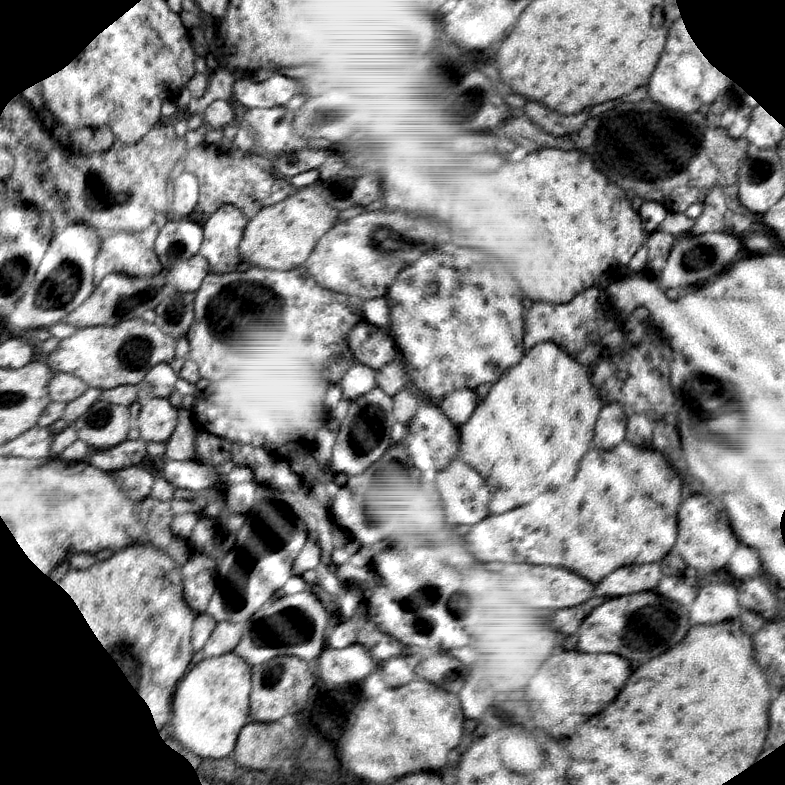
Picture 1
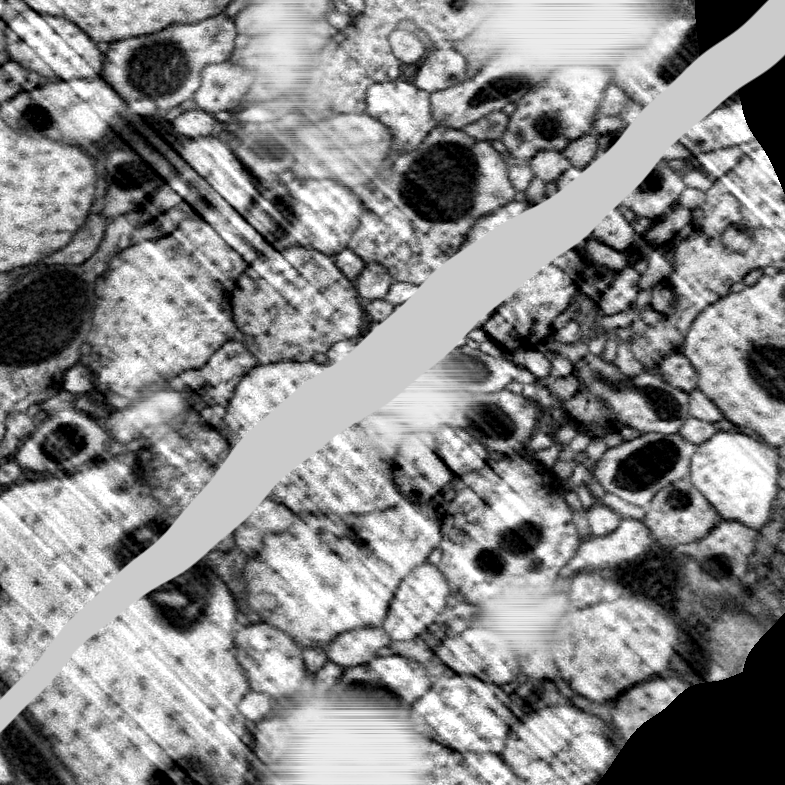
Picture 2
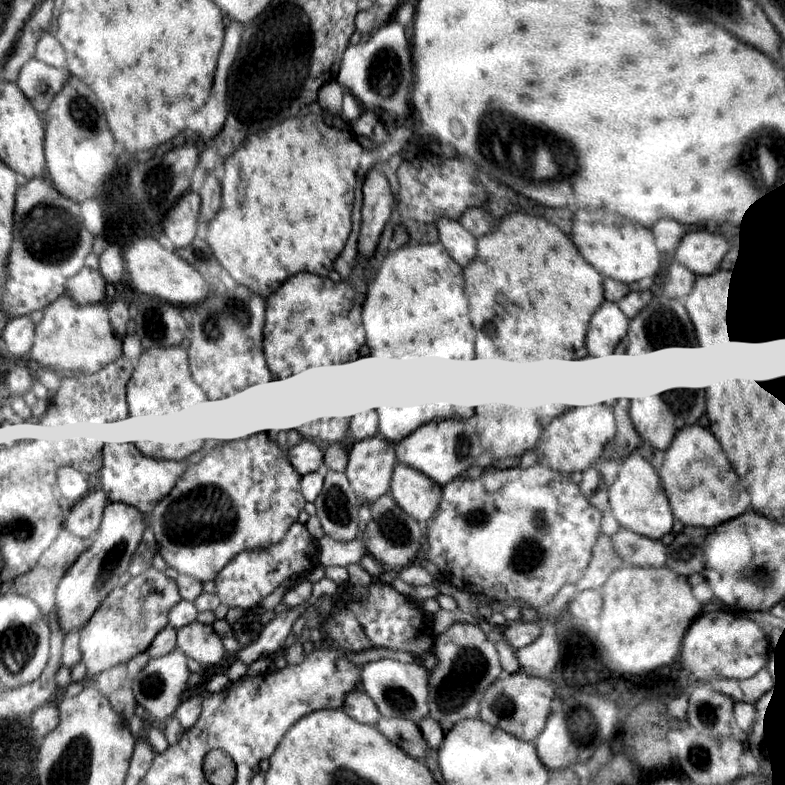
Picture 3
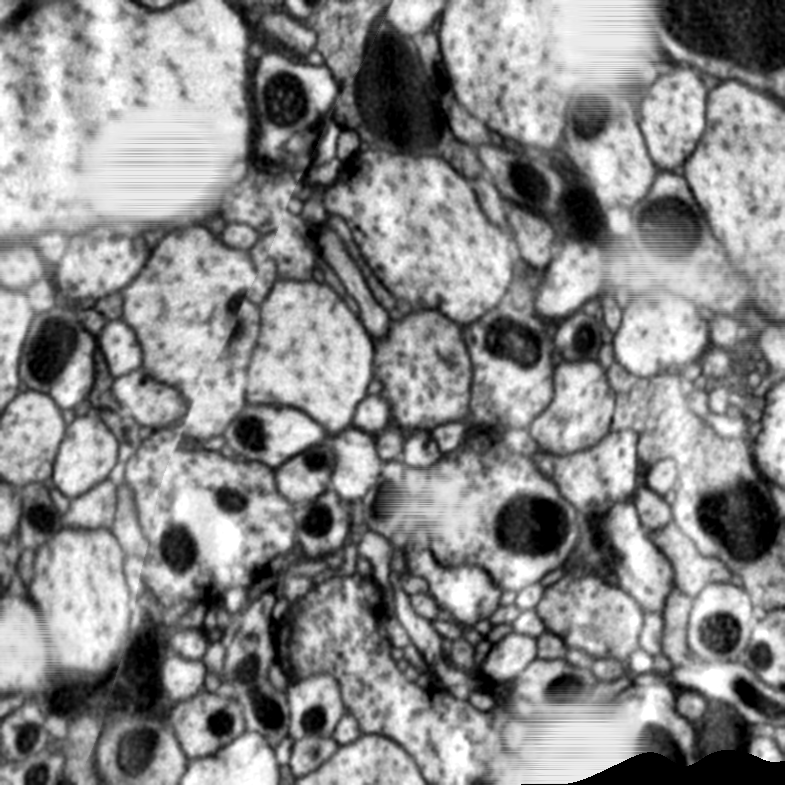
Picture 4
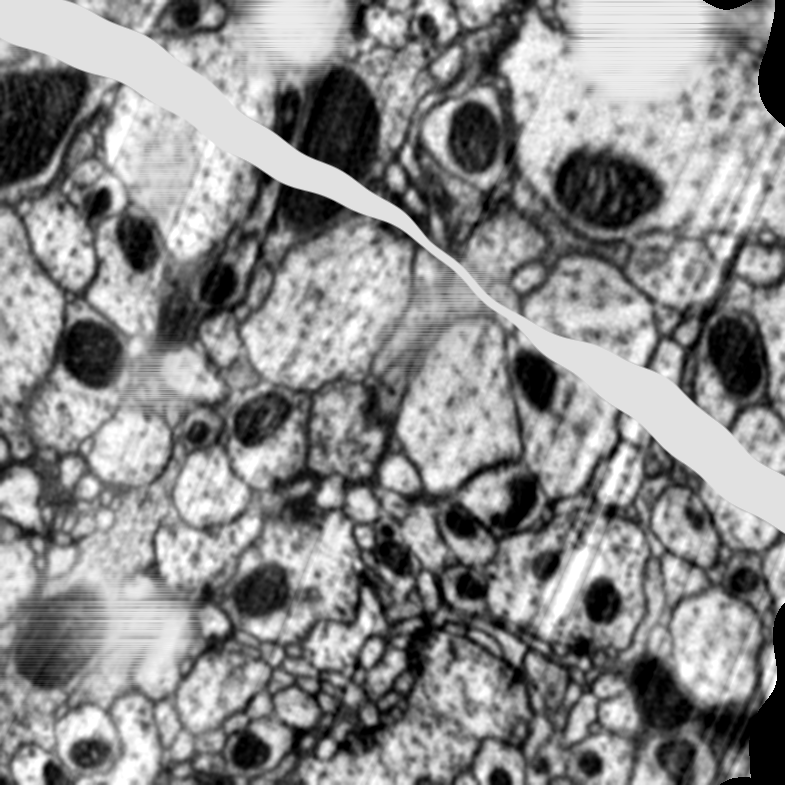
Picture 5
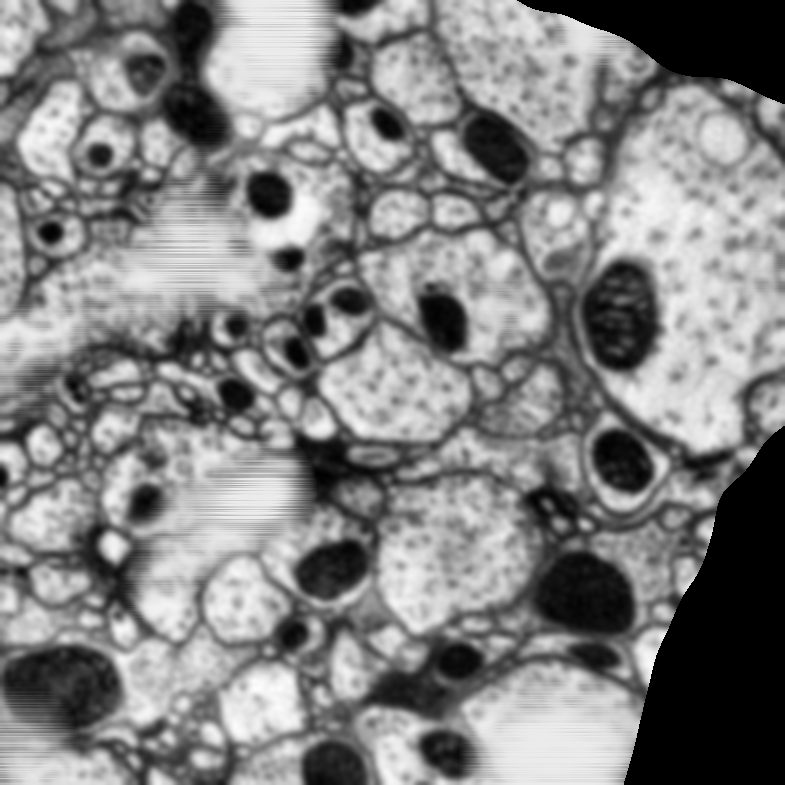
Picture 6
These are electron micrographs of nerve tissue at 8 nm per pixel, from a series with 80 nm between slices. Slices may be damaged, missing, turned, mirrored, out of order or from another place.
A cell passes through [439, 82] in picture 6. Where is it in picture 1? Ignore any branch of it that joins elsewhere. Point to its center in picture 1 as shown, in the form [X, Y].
[571, 687]

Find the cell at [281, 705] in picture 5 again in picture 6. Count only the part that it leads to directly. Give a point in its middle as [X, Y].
[42, 442]

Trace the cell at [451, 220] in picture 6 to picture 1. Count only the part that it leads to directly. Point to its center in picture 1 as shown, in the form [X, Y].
[627, 582]

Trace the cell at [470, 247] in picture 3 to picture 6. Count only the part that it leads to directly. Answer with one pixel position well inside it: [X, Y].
[489, 385]

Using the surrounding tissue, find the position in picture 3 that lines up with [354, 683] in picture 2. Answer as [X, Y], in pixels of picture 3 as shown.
[646, 330]

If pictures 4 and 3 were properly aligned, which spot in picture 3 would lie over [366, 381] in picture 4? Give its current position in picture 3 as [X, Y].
[366, 342]

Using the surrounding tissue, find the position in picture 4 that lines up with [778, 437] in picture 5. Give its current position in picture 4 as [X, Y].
[8, 416]

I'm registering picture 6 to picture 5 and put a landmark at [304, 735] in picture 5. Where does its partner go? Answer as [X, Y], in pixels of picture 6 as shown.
[16, 429]

